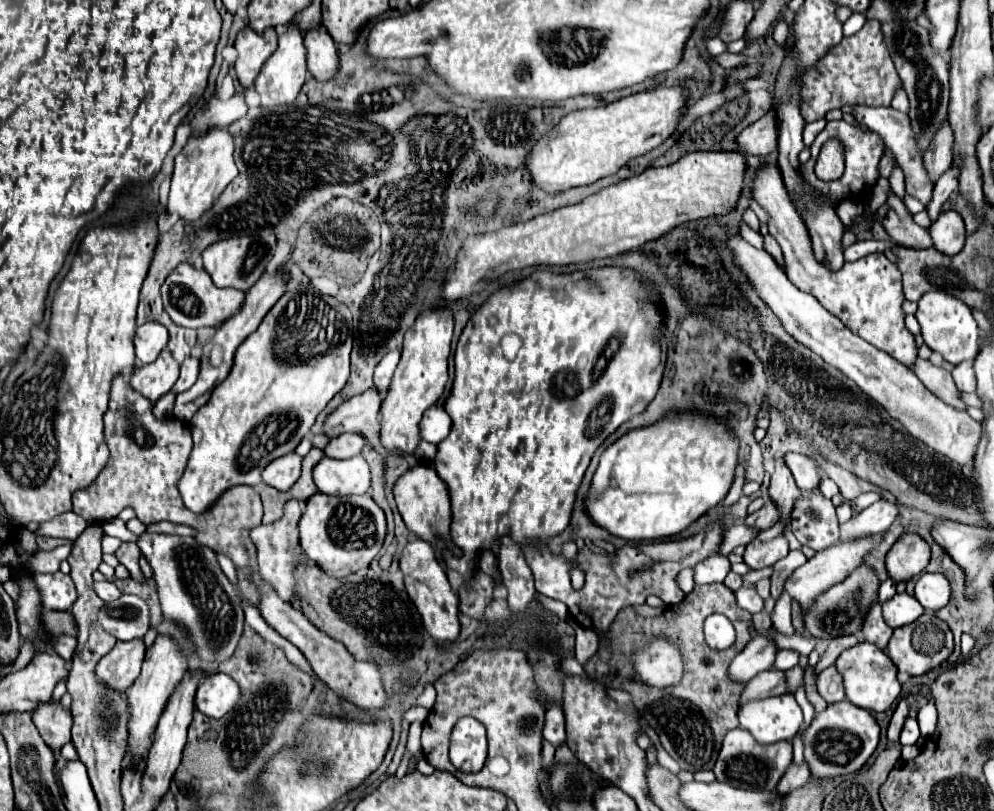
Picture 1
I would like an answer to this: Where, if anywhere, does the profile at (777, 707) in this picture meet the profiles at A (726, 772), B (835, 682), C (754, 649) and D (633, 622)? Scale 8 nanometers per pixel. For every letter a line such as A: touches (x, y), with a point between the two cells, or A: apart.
A: touches (761, 742)
B: apart
C: apart
D: touches (737, 716)

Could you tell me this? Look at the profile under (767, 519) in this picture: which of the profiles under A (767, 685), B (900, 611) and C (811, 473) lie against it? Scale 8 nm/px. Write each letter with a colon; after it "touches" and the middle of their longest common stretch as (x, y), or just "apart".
A: apart
B: apart
C: apart

